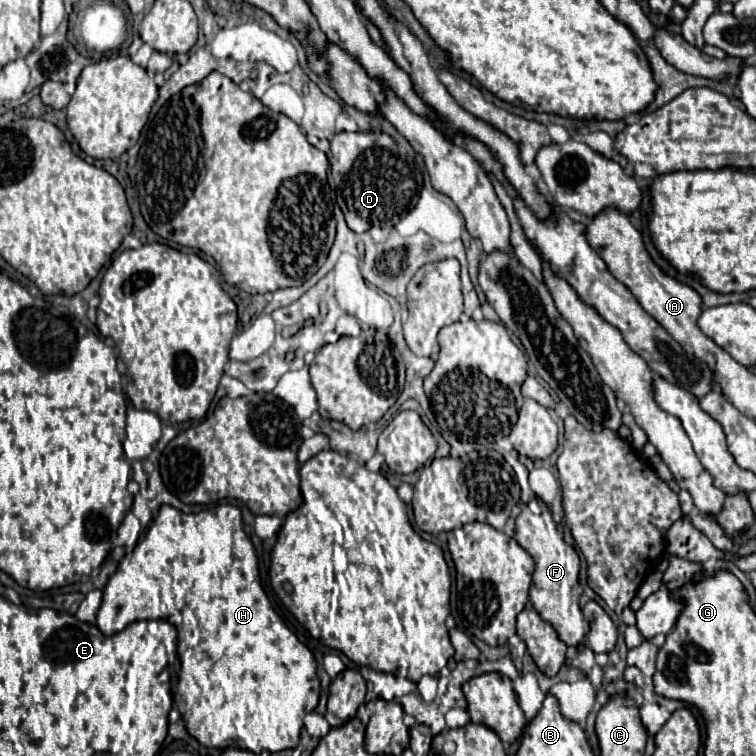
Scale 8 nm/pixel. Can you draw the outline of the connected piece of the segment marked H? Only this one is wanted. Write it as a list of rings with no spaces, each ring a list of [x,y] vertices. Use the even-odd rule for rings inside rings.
[[[219,503],[213,505],[211,509],[203,509],[199,513],[181,513],[171,505],[161,505],[157,517],[153,519],[149,531],[145,537],[137,543],[135,551],[125,556],[118,564],[115,575],[107,581],[103,589],[103,603],[99,607],[96,617],[96,626],[99,631],[109,637],[115,635],[117,631],[123,631],[129,623],[141,621],[141,619],[165,619],[167,623],[173,623],[177,627],[178,640],[177,655],[179,671],[178,681],[174,693],[174,706],[181,711],[181,717],[187,725],[189,735],[193,735],[201,745],[205,747],[217,747],[217,749],[245,749],[253,753],[261,751],[283,751],[283,749],[293,749],[299,745],[299,735],[303,727],[303,717],[311,713],[317,707],[319,701],[319,677],[315,673],[315,657],[311,651],[289,631],[289,627],[283,623],[283,619],[275,613],[271,607],[259,579],[259,569],[257,569],[257,555],[251,539],[243,531],[243,521],[241,521],[241,511],[229,503]]]

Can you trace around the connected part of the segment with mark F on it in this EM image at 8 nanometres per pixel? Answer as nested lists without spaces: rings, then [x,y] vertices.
[[[531,501],[525,505],[527,511],[521,511],[517,517],[517,543],[535,559],[535,573],[533,573],[533,583],[529,591],[529,601],[535,607],[535,611],[545,619],[547,623],[553,625],[557,631],[559,639],[569,645],[569,647],[581,647],[583,639],[587,637],[589,623],[579,607],[579,595],[581,585],[577,581],[579,575],[579,555],[571,545],[565,543],[563,533],[559,527],[553,523],[551,513],[543,501]]]

